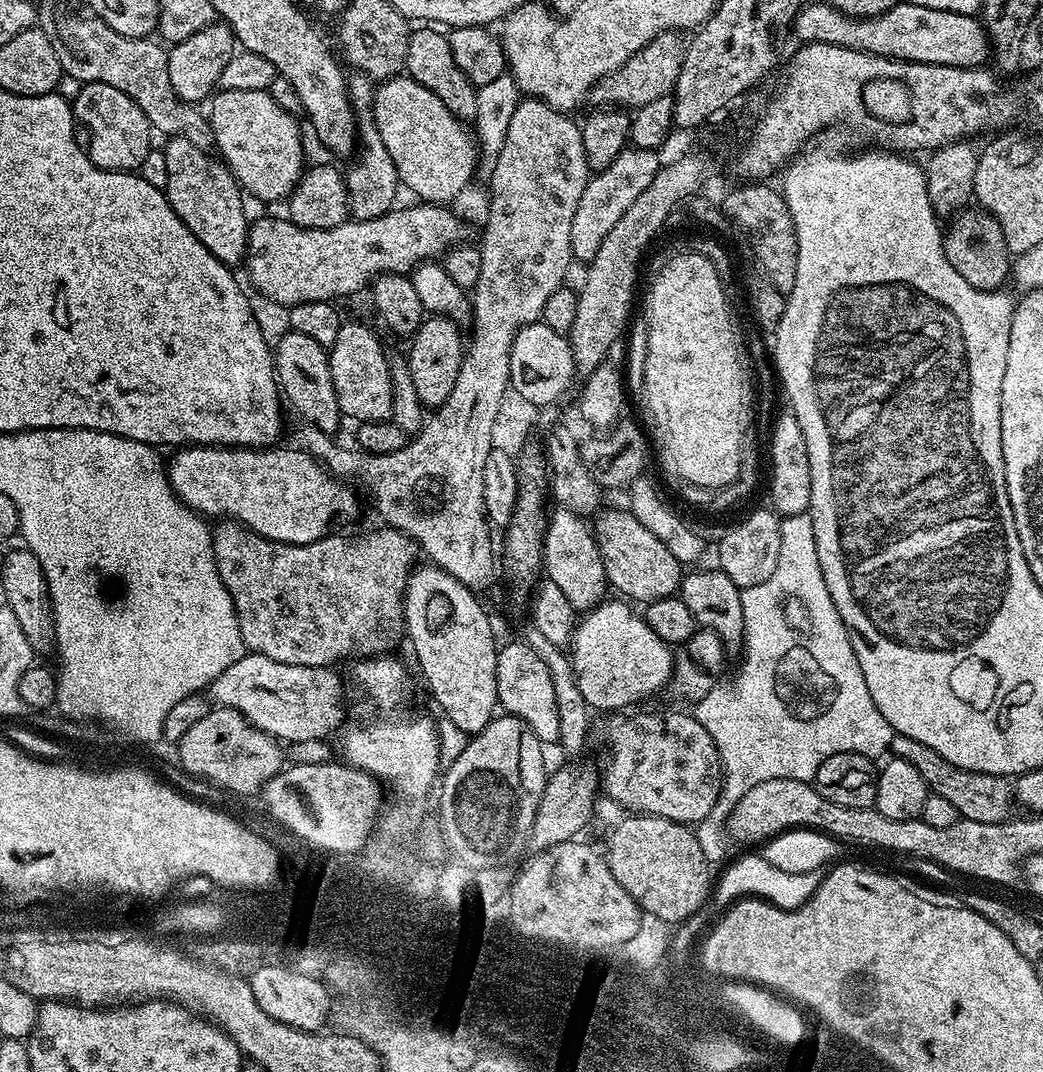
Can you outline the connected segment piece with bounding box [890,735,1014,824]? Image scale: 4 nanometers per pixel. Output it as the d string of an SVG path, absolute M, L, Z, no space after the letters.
M893 735L890 752L895 759L910 762L922 774L928 787L934 794L942 794L958 809L958 814L966 820L974 822L990 822L1001 824L1013 815L1014 788L1003 776L982 774L974 770L962 770L962 766L954 766L954 762L946 762L942 754L930 750L930 746L922 746L922 742L914 742L914 738Z

